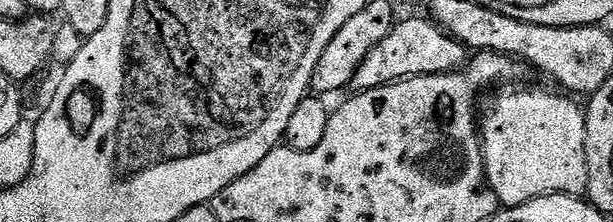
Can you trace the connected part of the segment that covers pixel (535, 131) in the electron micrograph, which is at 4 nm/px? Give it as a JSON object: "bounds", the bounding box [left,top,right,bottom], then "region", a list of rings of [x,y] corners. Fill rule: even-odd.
{"bounds":[480,89,588,206],"region":[[[509,89],[499,94],[480,118],[480,149],[485,156],[485,178],[502,206],[522,205],[556,193],[581,197],[588,190],[585,109],[568,101],[573,100],[568,96],[557,93],[548,93],[545,89]]]}

